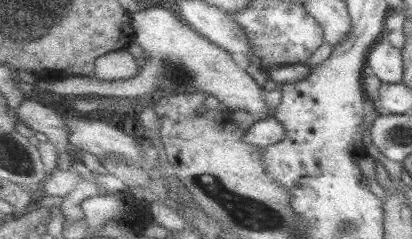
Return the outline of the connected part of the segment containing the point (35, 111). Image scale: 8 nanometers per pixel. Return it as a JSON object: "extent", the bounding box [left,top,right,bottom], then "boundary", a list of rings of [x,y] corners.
{"extent":[16,100,73,170],"boundary":[[[24,100],[16,109],[20,120],[29,127],[36,129],[38,132],[47,136],[48,141],[55,145],[59,153],[57,169],[66,170],[73,165],[72,158],[69,156],[70,127],[66,119],[62,117],[61,112],[57,109],[45,107],[34,100]]]}

